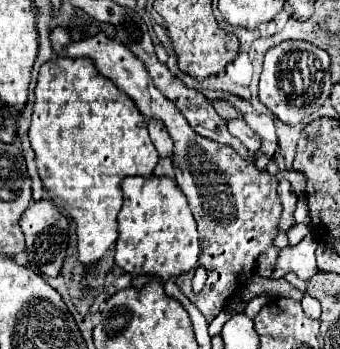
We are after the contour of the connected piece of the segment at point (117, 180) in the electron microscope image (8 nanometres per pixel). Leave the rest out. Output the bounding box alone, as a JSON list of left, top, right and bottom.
[29,56,159,264]

